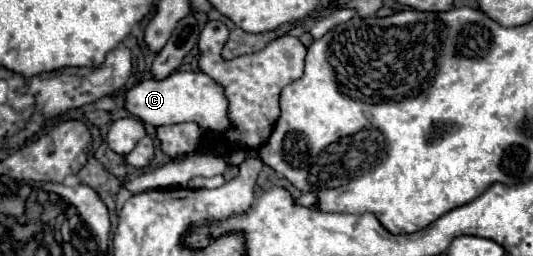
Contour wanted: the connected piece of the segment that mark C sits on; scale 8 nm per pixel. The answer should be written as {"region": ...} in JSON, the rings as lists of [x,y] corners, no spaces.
{"region":[[[173,72],[165,80],[143,80],[127,92],[125,108],[151,126],[195,122],[201,130],[219,134],[229,128],[229,102],[221,84],[203,72]]]}

